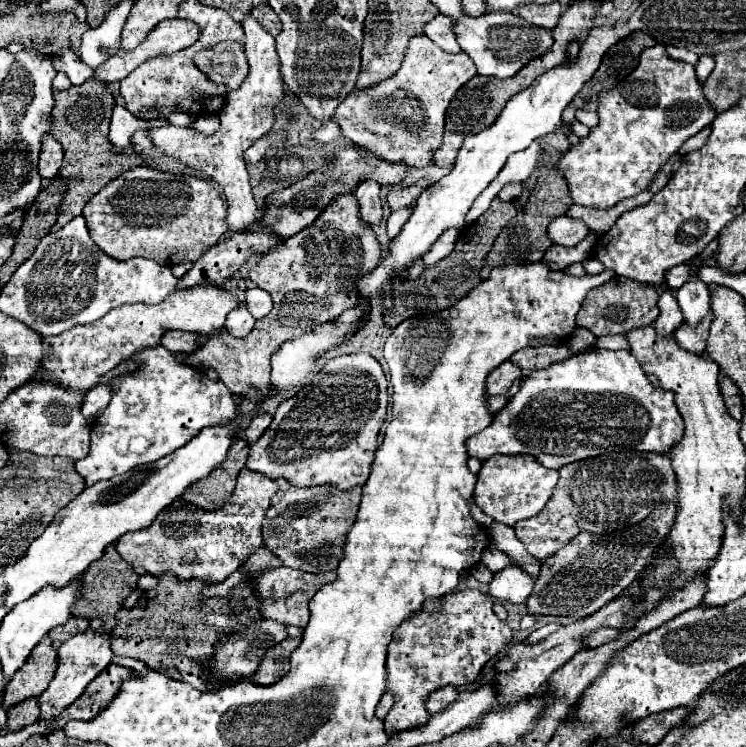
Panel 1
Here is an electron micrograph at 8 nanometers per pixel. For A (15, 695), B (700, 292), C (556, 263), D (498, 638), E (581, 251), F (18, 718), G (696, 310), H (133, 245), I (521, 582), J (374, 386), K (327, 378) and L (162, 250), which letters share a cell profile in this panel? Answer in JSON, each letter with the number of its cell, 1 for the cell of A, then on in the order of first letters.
{"A":1,"B":2,"C":3,"D":4,"E":3,"F":5,"G":2,"H":6,"I":7,"J":8,"K":8,"L":6}

